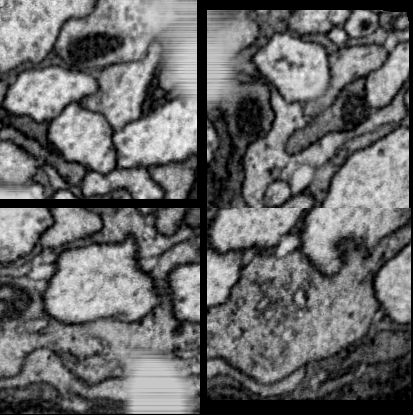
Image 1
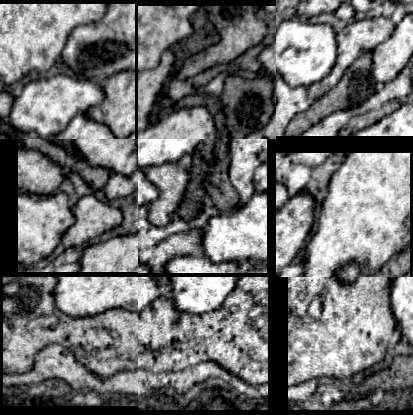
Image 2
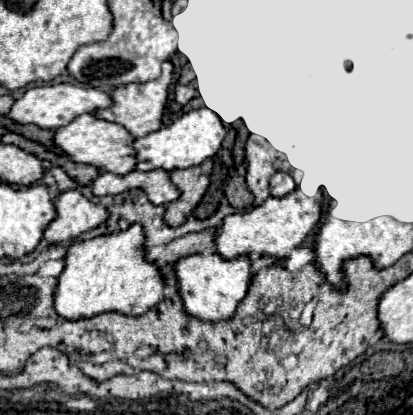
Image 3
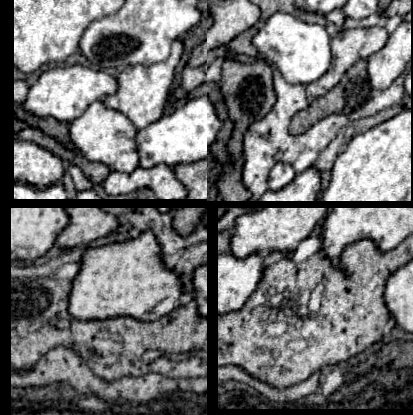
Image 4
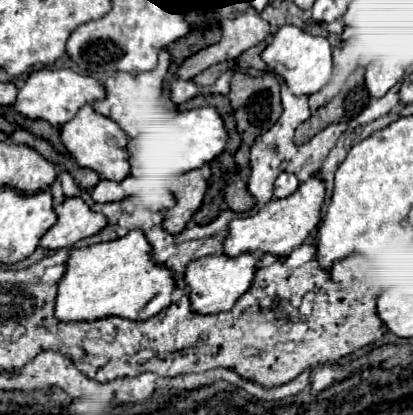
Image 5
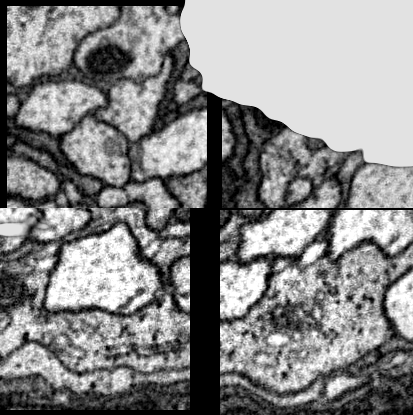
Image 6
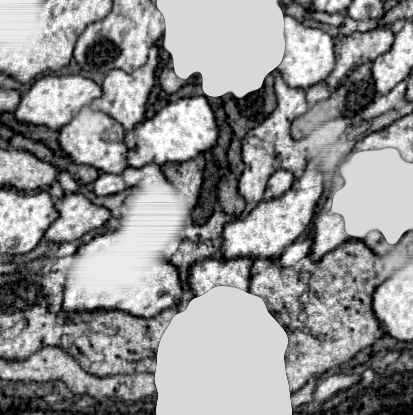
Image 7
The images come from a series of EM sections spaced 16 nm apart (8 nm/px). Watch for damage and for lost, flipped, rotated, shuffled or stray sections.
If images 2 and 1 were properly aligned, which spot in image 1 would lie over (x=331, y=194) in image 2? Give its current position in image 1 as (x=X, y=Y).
(x=331, y=195)

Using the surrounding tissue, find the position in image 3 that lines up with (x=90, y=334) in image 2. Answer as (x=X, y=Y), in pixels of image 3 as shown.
(x=85, y=338)

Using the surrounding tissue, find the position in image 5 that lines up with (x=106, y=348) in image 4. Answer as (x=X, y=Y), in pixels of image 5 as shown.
(x=98, y=350)

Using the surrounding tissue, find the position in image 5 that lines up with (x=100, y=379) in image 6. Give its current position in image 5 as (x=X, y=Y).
(x=122, y=385)

